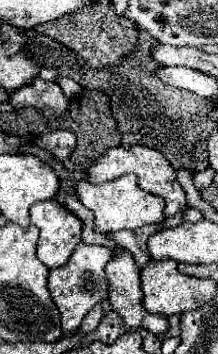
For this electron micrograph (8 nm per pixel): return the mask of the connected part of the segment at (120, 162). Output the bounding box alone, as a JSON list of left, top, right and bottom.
[88,146,186,216]

